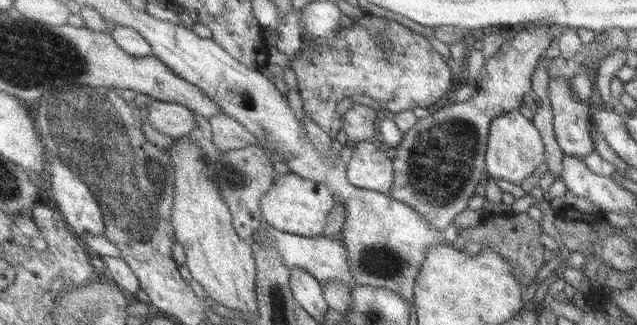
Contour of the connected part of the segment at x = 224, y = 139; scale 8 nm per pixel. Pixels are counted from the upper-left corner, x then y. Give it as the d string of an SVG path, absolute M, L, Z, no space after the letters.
M218 114L210 118L212 139L220 151L243 149L259 145L257 137L249 132L238 120L227 114Z

